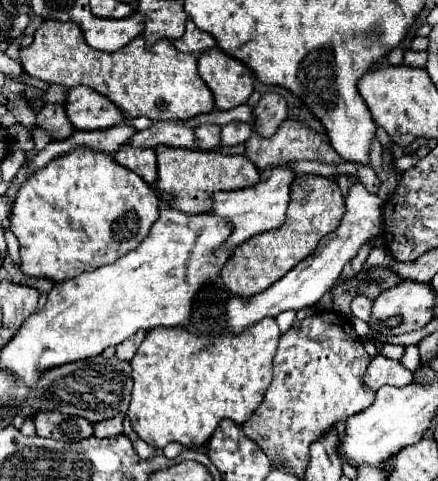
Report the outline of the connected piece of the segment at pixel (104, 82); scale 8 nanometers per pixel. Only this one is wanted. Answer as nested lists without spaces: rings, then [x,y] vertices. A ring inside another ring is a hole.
[[[43,21],[35,31],[33,43],[19,51],[19,59],[25,73],[31,77],[63,87],[91,87],[111,99],[129,119],[149,117],[151,121],[185,121],[215,109],[213,93],[197,73],[195,53],[181,53],[167,39],[147,49],[145,39],[139,35],[123,49],[103,53],[87,45],[83,31],[75,23]]]

